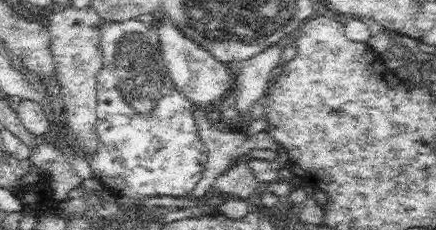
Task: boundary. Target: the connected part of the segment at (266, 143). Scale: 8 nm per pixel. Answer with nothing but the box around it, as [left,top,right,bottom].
[191,106,281,198]

